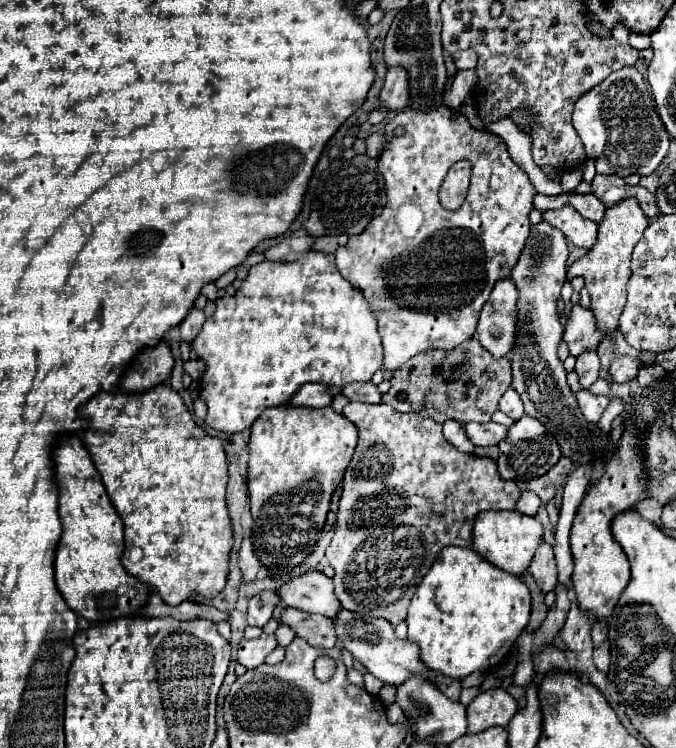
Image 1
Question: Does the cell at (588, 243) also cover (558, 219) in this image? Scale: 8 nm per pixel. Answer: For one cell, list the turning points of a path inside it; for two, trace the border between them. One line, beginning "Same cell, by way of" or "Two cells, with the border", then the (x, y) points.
Same cell, by way of (588, 239), (570, 219), (562, 215)

